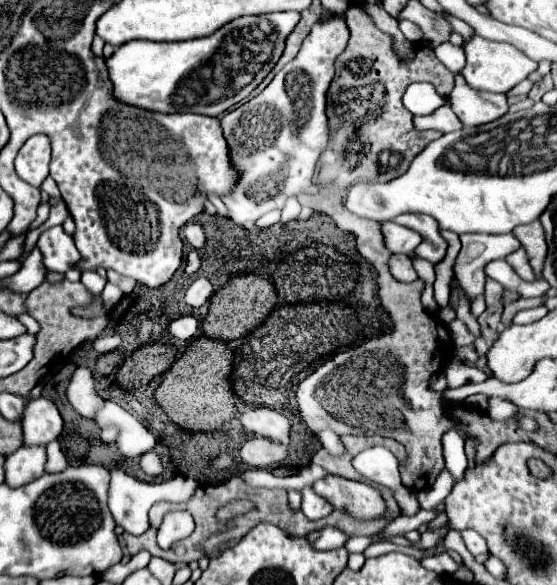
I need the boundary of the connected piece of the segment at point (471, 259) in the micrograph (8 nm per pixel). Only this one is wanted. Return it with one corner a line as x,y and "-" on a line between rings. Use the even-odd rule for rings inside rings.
513,233
505,235
459,235
461,251
455,259
453,273
471,299
483,293
485,265
495,259
503,259
521,247

